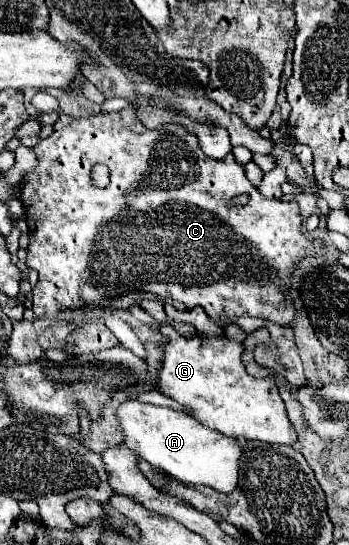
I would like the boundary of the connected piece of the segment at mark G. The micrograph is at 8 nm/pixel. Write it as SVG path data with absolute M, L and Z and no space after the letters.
M178 337L164 345L158 385L154 391L184 405L186 411L202 425L228 437L258 439L276 445L294 445L298 435L286 415L278 385L272 379L248 375L242 361L244 347L230 337Z

